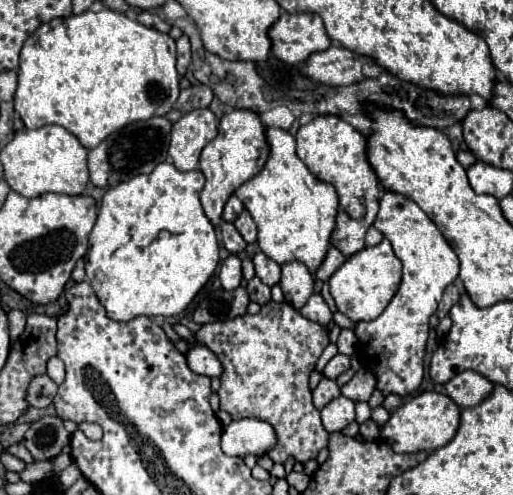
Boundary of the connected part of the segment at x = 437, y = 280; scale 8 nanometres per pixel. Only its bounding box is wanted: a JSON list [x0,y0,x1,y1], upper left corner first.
[355,191,459,395]

